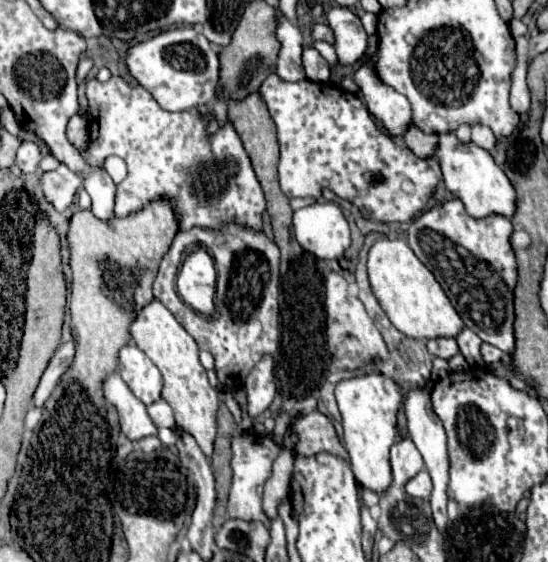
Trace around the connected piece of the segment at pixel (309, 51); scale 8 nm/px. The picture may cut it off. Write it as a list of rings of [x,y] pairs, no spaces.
[[[313,47],[303,49],[303,67],[305,67],[305,73],[307,73],[307,79],[309,79],[309,81],[315,81],[315,83],[325,83],[325,81],[329,81],[331,67],[329,67],[329,63],[319,55],[317,49],[313,49]]]

